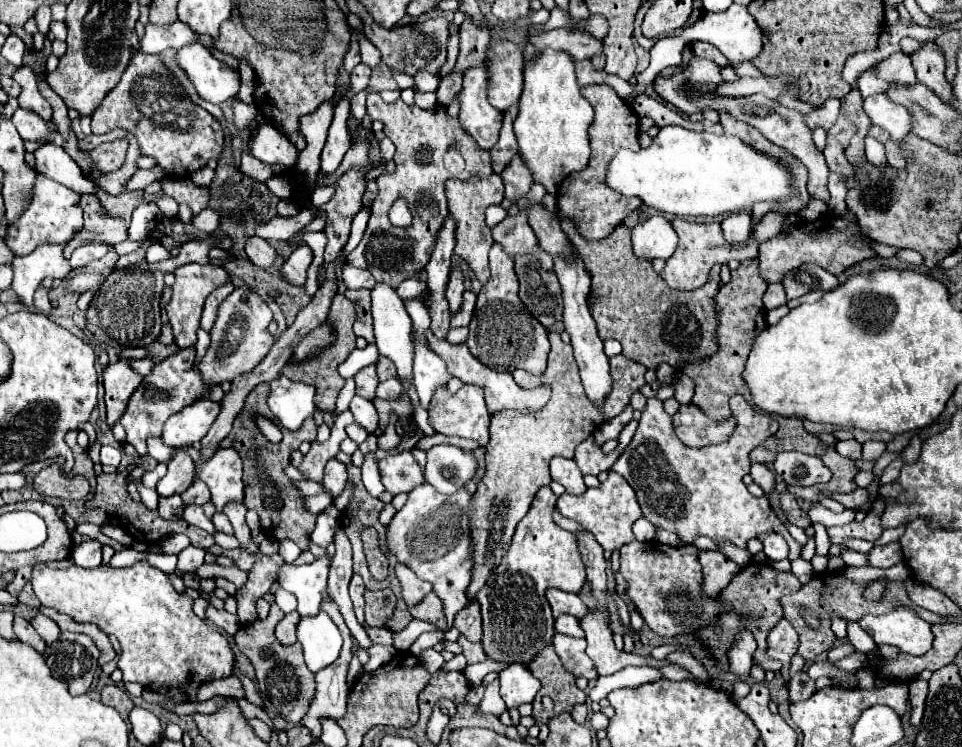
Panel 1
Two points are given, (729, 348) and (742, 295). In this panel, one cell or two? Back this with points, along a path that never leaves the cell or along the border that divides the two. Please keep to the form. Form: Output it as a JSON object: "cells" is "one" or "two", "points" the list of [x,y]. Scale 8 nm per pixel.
{"cells":"one","points":[[733,322]]}

